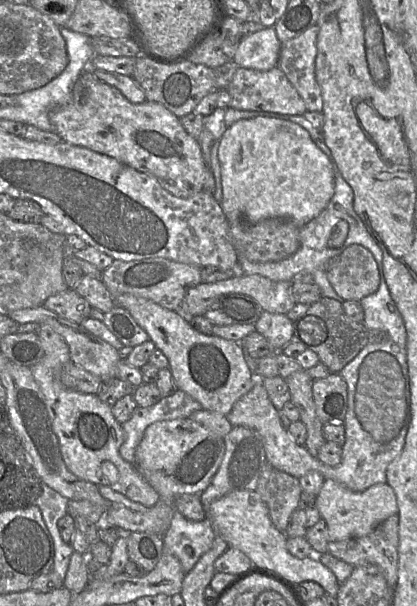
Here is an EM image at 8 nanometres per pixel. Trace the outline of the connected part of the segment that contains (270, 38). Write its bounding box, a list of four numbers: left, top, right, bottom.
[231,27,282,71]

